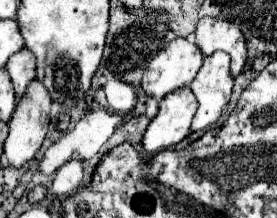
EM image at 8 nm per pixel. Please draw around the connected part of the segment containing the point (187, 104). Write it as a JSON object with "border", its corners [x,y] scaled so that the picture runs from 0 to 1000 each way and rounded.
{"border":[[[679,394],[614,422],[578,468],[578,505],[563,541],[542,560],[542,578],[520,606],[520,642],[513,642],[520,697],[549,716],[592,688],[599,670],[628,670],[650,642],[664,642],[686,596],[686,560],[708,523],[708,495],[715,468]]]}

